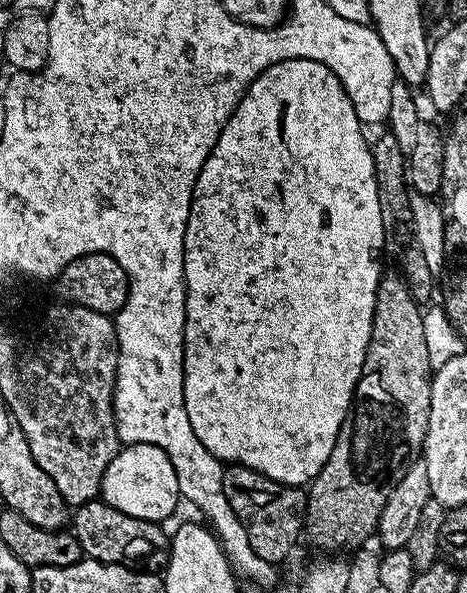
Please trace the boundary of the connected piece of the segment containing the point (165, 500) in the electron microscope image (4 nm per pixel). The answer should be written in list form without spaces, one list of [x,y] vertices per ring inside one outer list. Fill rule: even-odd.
[[[130,443],[122,446],[117,456],[103,473],[100,498],[107,505],[127,513],[127,517],[139,517],[152,523],[161,523],[176,509],[181,499],[181,490],[175,469],[163,453],[150,443]]]

